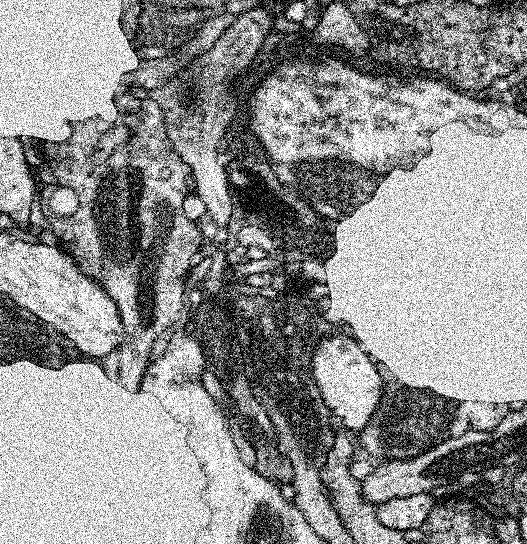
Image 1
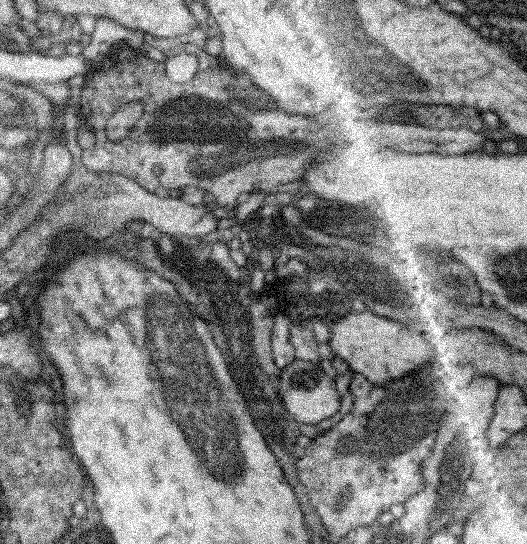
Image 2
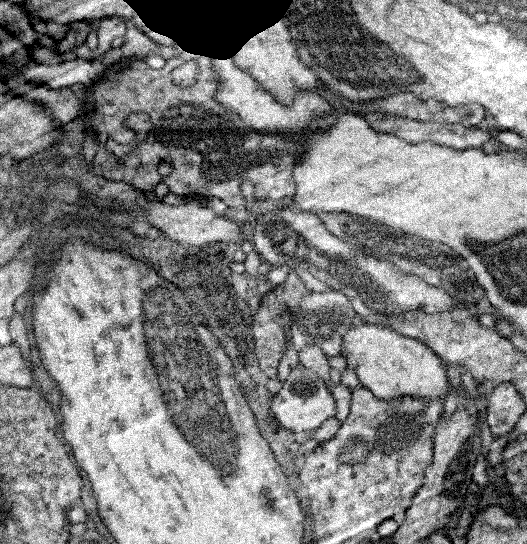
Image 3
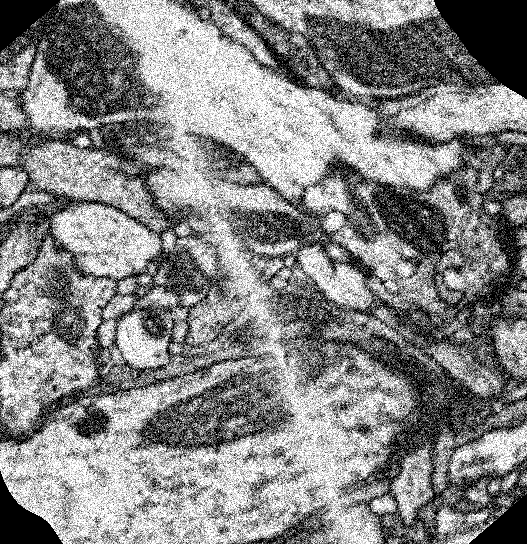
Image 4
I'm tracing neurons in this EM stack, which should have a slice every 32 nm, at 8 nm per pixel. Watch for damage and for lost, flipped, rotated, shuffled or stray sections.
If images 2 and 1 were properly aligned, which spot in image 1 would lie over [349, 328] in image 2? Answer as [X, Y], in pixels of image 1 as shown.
[331, 360]

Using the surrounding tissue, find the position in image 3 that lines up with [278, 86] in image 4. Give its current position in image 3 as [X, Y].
[385, 143]

